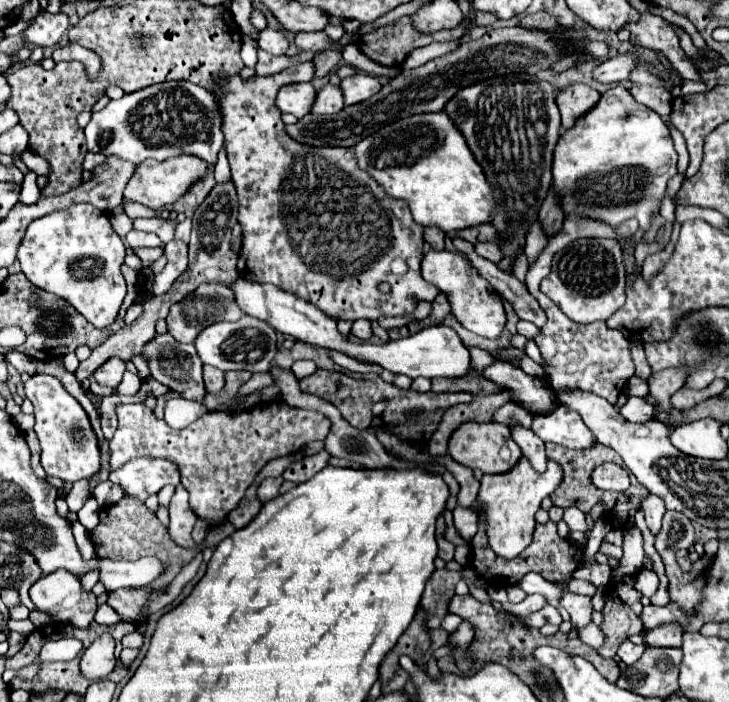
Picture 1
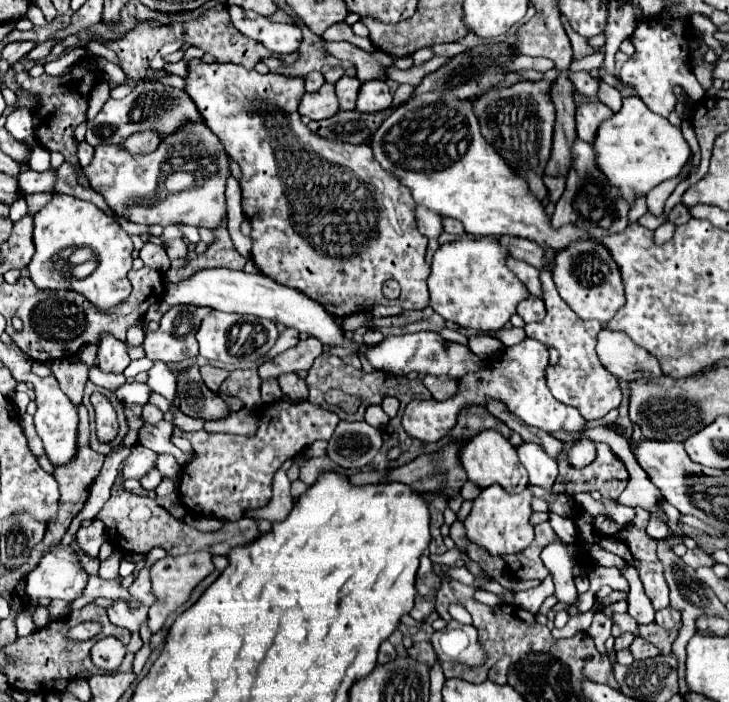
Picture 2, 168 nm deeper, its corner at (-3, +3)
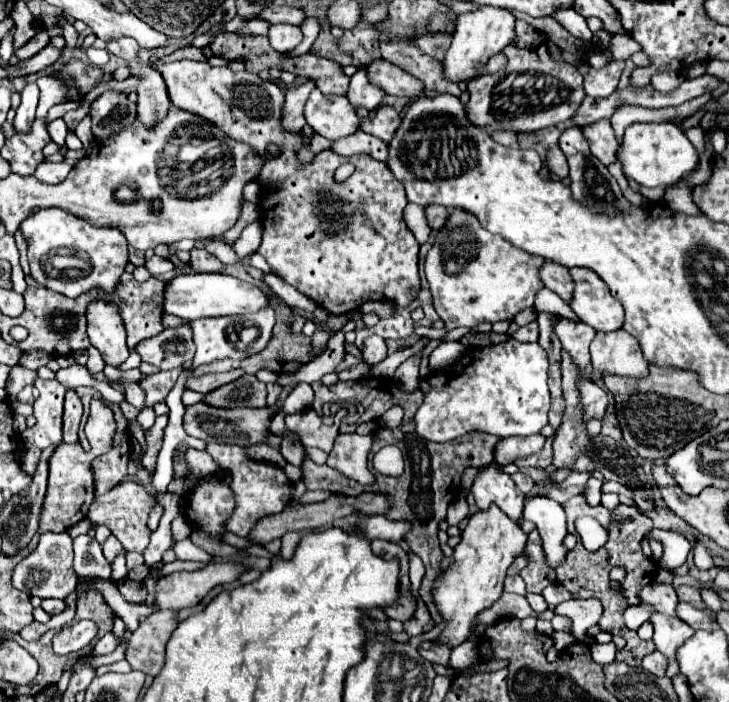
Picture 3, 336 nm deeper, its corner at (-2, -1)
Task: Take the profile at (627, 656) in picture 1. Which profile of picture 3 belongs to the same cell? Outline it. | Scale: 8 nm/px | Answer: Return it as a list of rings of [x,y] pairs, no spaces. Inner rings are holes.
[[[658,650],[646,654],[644,660],[642,660],[642,668],[648,670],[648,672],[652,672],[652,674],[656,674],[656,676],[664,676],[666,666],[668,666],[668,660]]]

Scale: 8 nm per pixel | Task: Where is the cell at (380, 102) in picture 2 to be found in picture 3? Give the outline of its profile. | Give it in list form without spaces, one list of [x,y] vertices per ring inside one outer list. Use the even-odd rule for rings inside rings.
[[[380,104],[376,110],[374,110],[374,116],[368,116],[368,118],[362,118],[360,120],[360,128],[366,130],[368,134],[374,134],[378,136],[380,140],[388,142],[390,136],[394,134],[394,130],[398,128],[400,124],[400,112],[396,112],[392,106],[386,106],[386,104]]]

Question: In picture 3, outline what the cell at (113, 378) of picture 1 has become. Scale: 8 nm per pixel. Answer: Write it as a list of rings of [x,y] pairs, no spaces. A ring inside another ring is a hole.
[[[94,302],[88,306],[88,338],[102,354],[102,360],[110,366],[120,366],[130,350],[126,346],[126,332],[118,306],[108,302]]]

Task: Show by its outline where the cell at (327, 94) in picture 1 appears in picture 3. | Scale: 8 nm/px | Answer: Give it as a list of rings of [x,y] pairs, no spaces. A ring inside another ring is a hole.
[[[358,70],[352,78],[350,78],[350,86],[348,86],[348,94],[346,94],[348,102],[358,108],[368,108],[368,110],[374,110],[382,98],[384,98],[384,92],[378,88],[378,86],[372,86],[366,78],[366,70]]]

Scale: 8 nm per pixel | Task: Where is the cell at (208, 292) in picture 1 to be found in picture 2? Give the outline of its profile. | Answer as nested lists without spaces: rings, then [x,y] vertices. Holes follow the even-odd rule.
[[[173,306],[163,320],[159,322],[159,328],[155,332],[147,332],[145,340],[143,340],[143,350],[147,354],[149,360],[161,360],[165,364],[171,362],[185,362],[185,360],[193,360],[199,350],[195,344],[195,334],[199,330],[199,322],[209,314],[211,310],[199,310],[199,308],[191,308],[187,310],[187,306]]]

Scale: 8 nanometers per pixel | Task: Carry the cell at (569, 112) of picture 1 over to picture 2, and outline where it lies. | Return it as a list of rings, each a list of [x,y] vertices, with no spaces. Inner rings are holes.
[[[593,102],[581,104],[579,110],[577,110],[577,116],[575,116],[575,120],[577,120],[577,136],[581,140],[593,144],[595,136],[597,136],[597,128],[601,126],[603,120],[607,120],[611,116],[613,116],[613,112],[601,102],[597,102],[597,104],[593,104]]]

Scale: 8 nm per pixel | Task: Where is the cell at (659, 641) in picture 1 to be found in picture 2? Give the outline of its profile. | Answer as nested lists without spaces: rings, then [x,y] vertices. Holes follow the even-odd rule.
[[[671,606],[669,608],[663,608],[663,610],[657,612],[655,622],[659,626],[663,626],[663,628],[673,628],[673,626],[677,626],[681,622],[681,612],[675,610],[675,608],[671,608]]]

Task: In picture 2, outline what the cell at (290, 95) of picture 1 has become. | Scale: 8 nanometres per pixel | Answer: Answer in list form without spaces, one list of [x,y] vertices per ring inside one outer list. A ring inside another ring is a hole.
[[[323,84],[313,94],[303,94],[299,104],[299,114],[309,116],[311,120],[325,120],[339,112],[339,100],[333,84]]]

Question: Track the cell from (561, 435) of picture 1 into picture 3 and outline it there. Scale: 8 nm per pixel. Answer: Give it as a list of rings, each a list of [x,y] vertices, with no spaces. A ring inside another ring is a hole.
[[[514,338],[496,346],[474,346],[448,370],[438,370],[428,376],[432,390],[426,394],[422,406],[418,408],[414,422],[422,438],[430,442],[448,442],[460,438],[468,432],[480,430],[496,434],[500,438],[508,436],[530,436],[540,432],[548,424],[550,394],[546,392],[548,380],[548,356],[538,342],[516,342]]]

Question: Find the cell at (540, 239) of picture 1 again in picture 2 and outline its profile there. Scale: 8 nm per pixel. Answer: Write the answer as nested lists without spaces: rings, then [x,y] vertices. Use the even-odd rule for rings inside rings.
[[[543,174],[543,182],[545,186],[549,188],[549,196],[551,196],[551,202],[557,202],[557,198],[563,194],[565,190],[565,176],[547,176]]]

